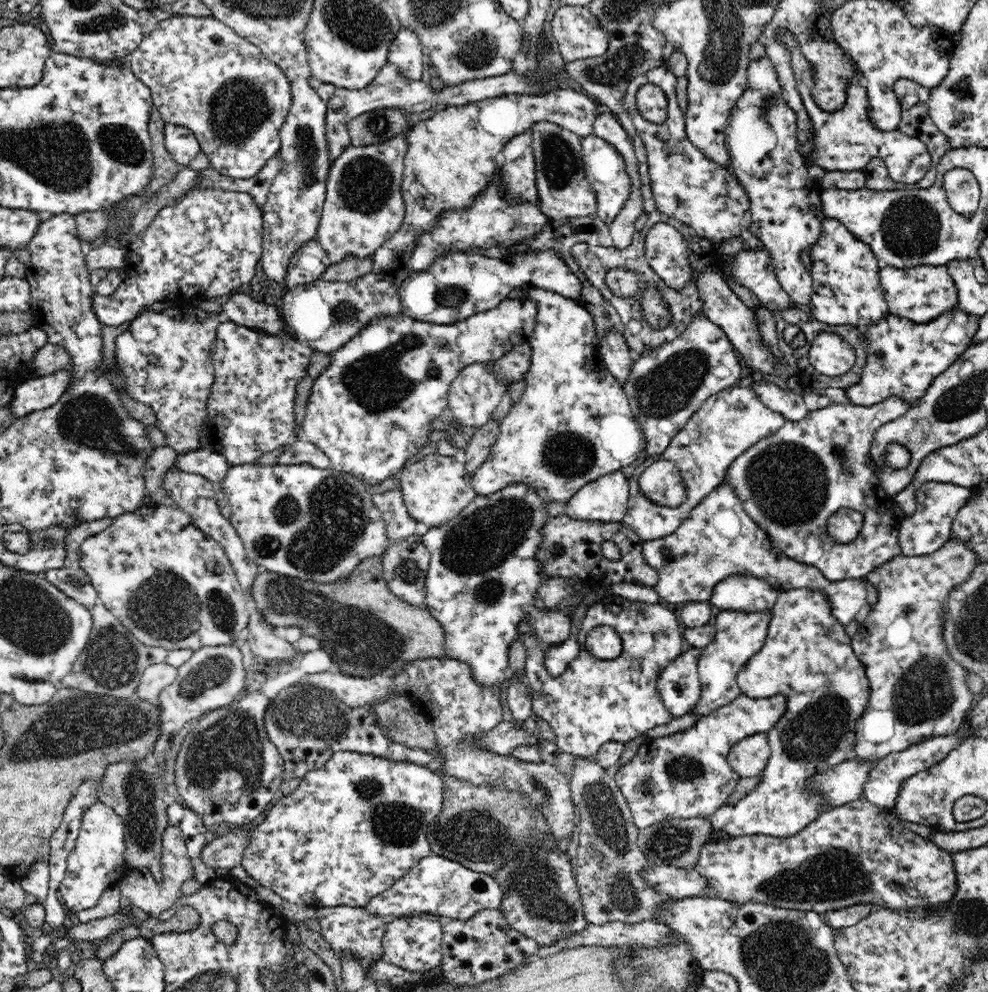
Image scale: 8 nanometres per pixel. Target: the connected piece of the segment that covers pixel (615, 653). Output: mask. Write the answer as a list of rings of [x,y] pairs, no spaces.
[[[596,626],[587,632],[584,648],[600,660],[614,660],[620,656],[623,644],[612,626]]]

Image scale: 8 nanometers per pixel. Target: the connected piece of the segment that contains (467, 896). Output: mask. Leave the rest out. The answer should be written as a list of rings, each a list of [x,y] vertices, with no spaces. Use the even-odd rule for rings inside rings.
[[[430,854],[420,860],[413,868],[396,880],[392,887],[366,904],[366,910],[387,919],[412,915],[434,915],[440,918],[468,920],[479,910],[499,910],[503,904],[504,894],[500,883],[492,875],[473,872],[443,856]]]

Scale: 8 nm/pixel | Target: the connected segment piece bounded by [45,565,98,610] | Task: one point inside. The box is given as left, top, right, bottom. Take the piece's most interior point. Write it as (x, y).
(73, 581)

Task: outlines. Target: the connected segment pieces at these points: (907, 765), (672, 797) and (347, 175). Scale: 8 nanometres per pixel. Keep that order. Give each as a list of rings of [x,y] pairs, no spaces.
[[[964,721],[956,732],[948,736],[935,736],[924,742],[914,744],[906,748],[906,750],[887,754],[884,758],[876,761],[876,766],[870,770],[868,780],[863,788],[864,798],[872,804],[892,809],[896,804],[902,782],[910,778],[913,774],[928,770],[933,764],[939,763],[940,760],[947,756],[952,748],[970,733],[971,728],[969,728],[969,724]]]
[[[741,694],[706,716],[701,716],[684,732],[659,739],[647,738],[631,762],[615,774],[616,784],[630,807],[639,830],[673,818],[711,818],[734,792],[741,776],[729,765],[727,756],[733,744],[759,732],[767,733],[786,710],[785,696],[752,698]]]
[[[408,129],[380,144],[363,147],[351,144],[331,162],[324,208],[315,236],[331,263],[339,263],[348,257],[371,257],[403,223],[405,202],[401,188]]]

